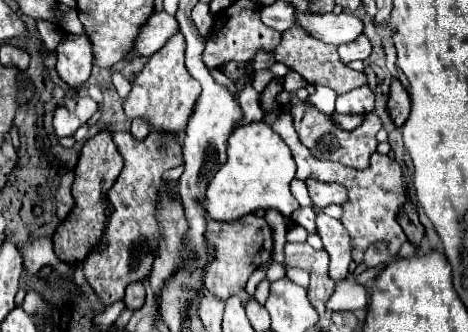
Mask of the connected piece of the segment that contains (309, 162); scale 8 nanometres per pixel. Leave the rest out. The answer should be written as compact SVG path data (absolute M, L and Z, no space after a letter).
M289 111L281 113L277 117L277 121L273 121L271 127L289 145L289 149L293 153L293 159L297 163L297 179L303 179L305 181L309 177L315 177L319 181L341 183L341 185L347 187L349 201L343 203L345 215L341 217L341 223L345 225L345 229L351 235L353 261L361 263L365 251L375 241L387 241L391 255L397 255L399 249L401 249L401 245L407 241L403 229L397 223L397 215L403 209L403 203L407 203L407 191L403 191L403 169L401 169L401 165L395 159L391 159L389 155L381 155L381 153L373 153L371 155L369 167L365 171L359 171L359 169L353 169L353 167L345 167L345 165L335 163L335 161L319 161L299 141L297 131L293 129L293 119L291 119L291 113Z

